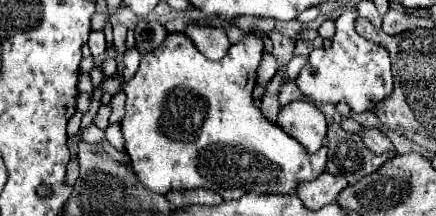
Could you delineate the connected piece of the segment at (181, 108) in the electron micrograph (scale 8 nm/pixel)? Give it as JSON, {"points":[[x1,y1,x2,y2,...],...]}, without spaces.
{"points":[[170,33,164,43,140,59,136,75,126,83,126,115,120,123,130,165,144,187,166,195,172,189,212,189,224,199,240,199,246,189,252,193,294,193,300,183,316,179,326,169,326,153,322,147,314,155,296,139,288,137,276,123,270,123,254,105,252,89,256,85,256,69,264,55,262,39,248,35,232,45,220,61,206,59,184,33]]}

